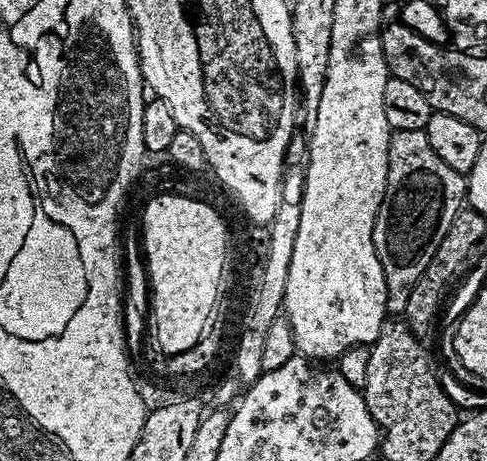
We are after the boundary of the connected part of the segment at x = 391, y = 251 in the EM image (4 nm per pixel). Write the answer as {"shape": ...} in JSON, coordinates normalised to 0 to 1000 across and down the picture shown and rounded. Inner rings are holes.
{"shape":[[[811,282],[797,312],[797,390],[789,434],[768,479],[764,521],[793,618],[793,679],[832,683],[838,642],[854,625],[854,607],[871,599],[871,581],[895,555],[903,521],[912,521],[928,477],[951,453],[959,388],[936,375],[879,312],[873,282]]]}

